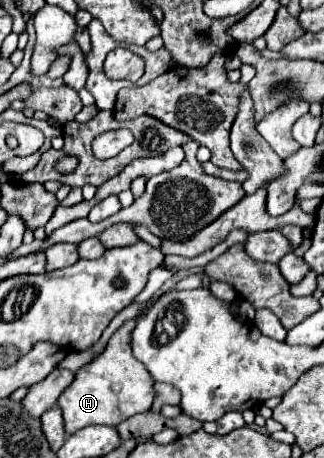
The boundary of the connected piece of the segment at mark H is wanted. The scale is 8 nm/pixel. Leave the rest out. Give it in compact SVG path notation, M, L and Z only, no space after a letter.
M126 321L112 335L106 351L102 355L98 355L94 361L80 367L76 371L74 381L58 397L58 407L62 411L64 429L68 435L72 435L78 429L88 427L88 425L118 427L128 417L150 409L150 405L154 401L154 389L152 389L154 379L150 377L146 367L142 367L142 363L138 363L138 359L134 359L130 345L128 345L130 331L134 329L134 325L136 325L136 321Z

